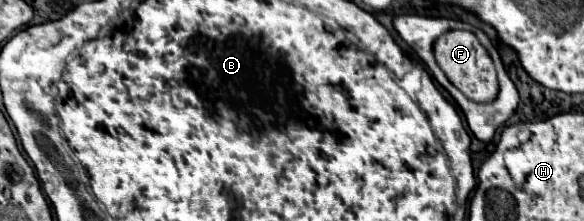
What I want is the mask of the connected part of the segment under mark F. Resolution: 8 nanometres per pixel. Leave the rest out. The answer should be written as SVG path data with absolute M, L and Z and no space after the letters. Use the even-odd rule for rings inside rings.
M464 30L446 32L446 36L442 36L436 42L436 62L440 64L440 68L444 68L452 84L456 84L470 100L486 104L488 100L496 98L498 84L496 84L496 70L492 58L488 56L484 46L478 42L478 38L472 32L464 32Z

